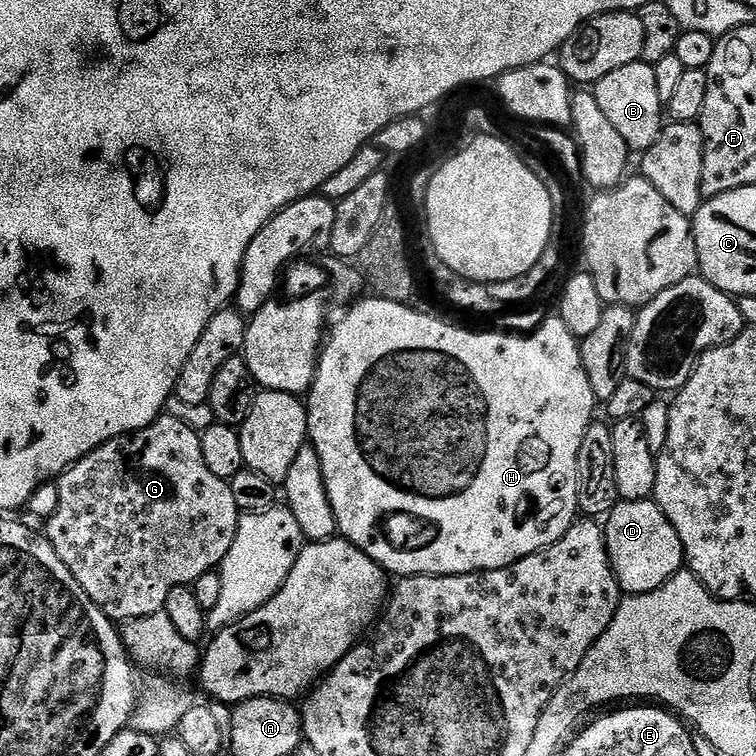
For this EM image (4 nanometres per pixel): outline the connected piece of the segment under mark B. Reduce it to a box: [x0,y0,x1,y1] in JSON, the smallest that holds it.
[591,59,666,154]

